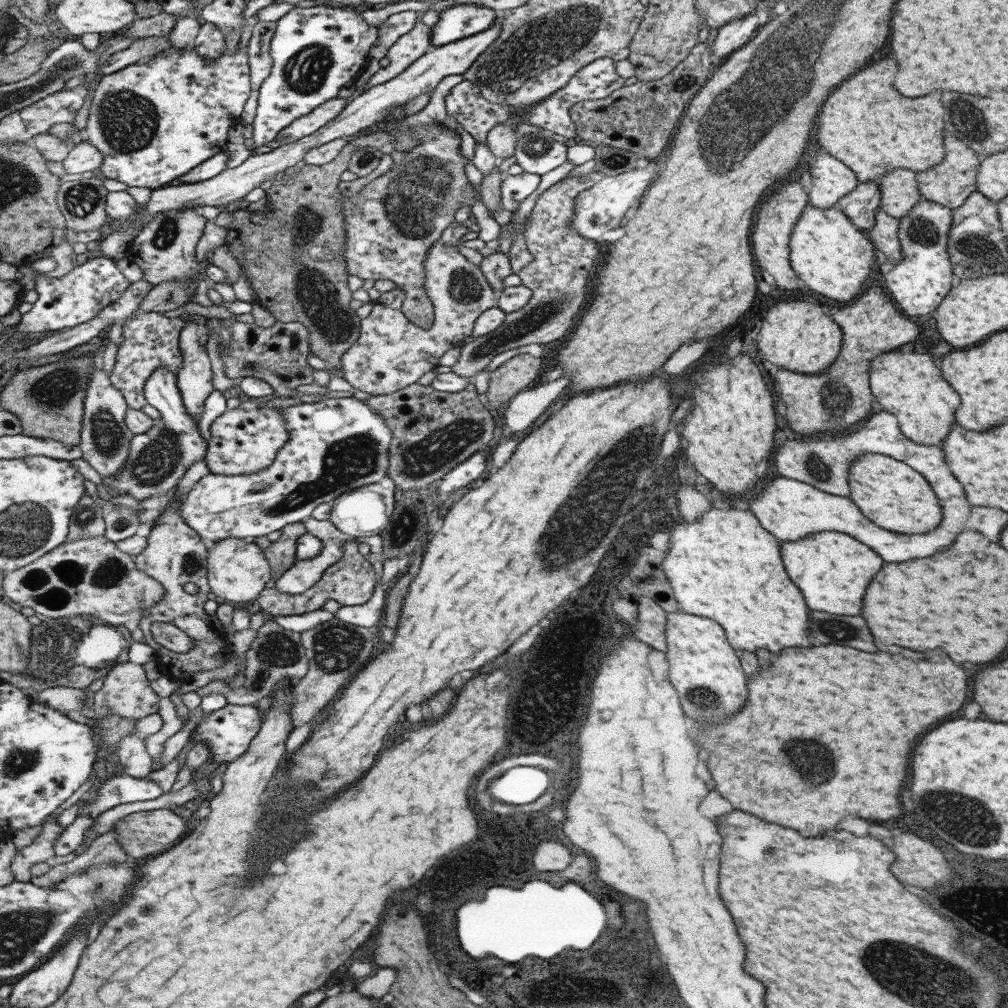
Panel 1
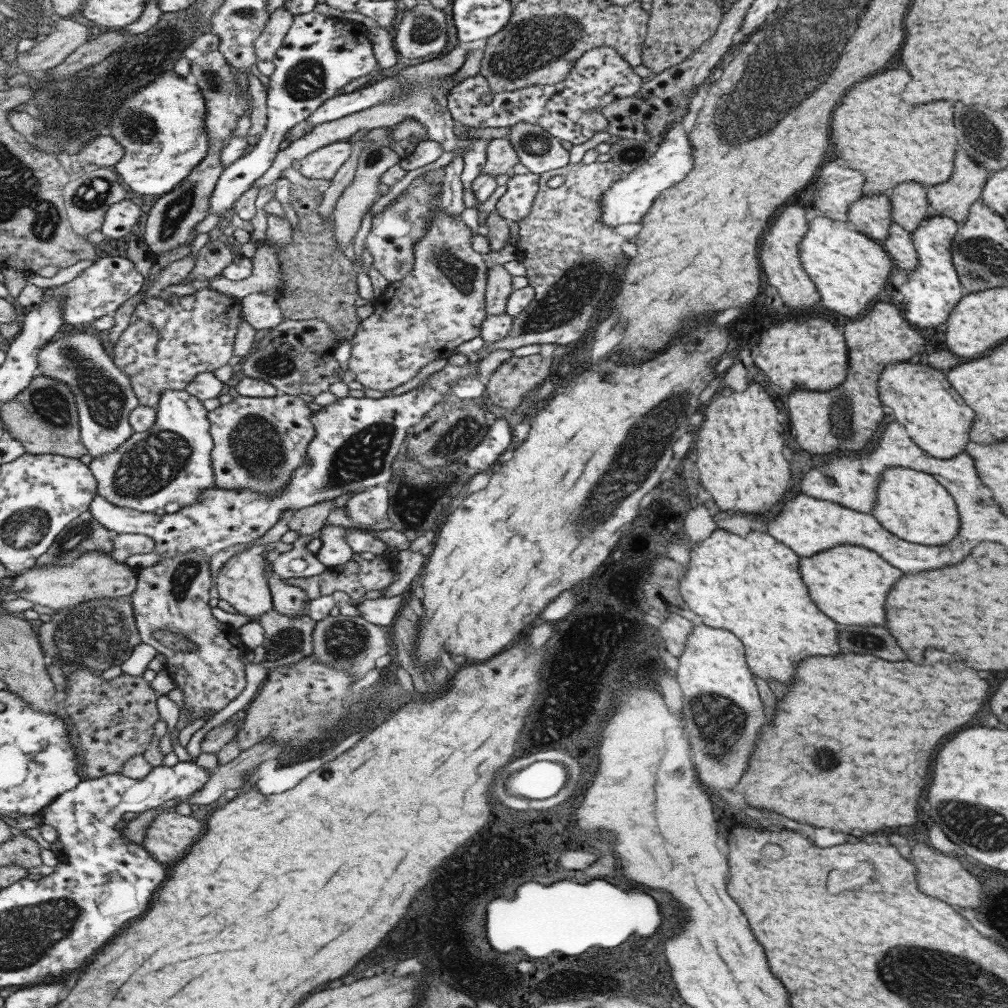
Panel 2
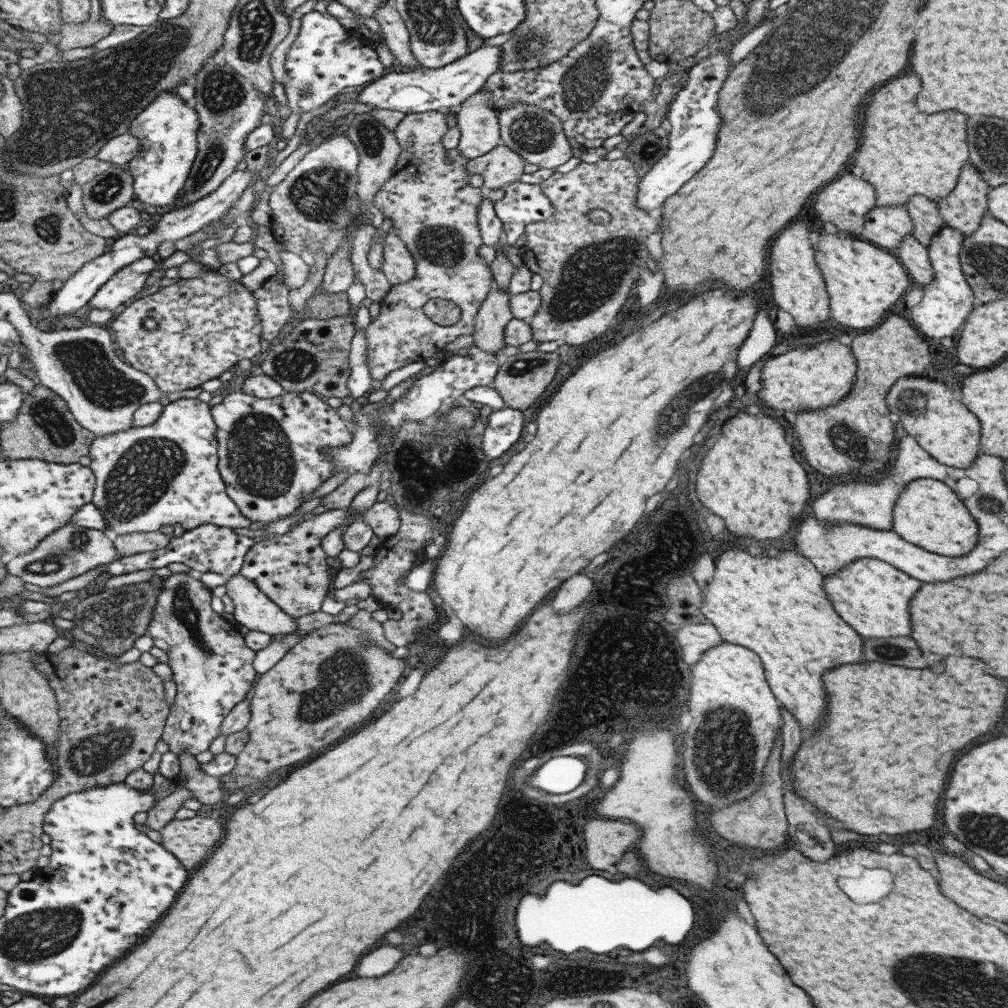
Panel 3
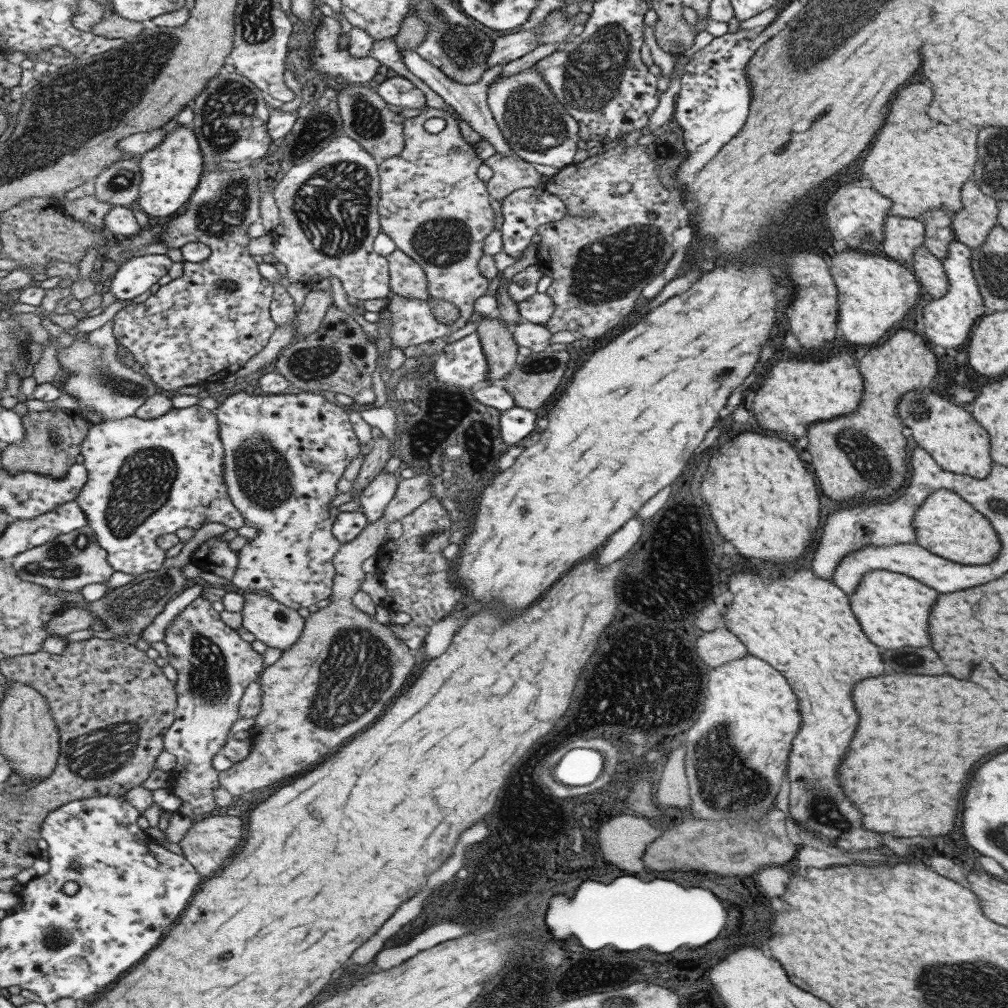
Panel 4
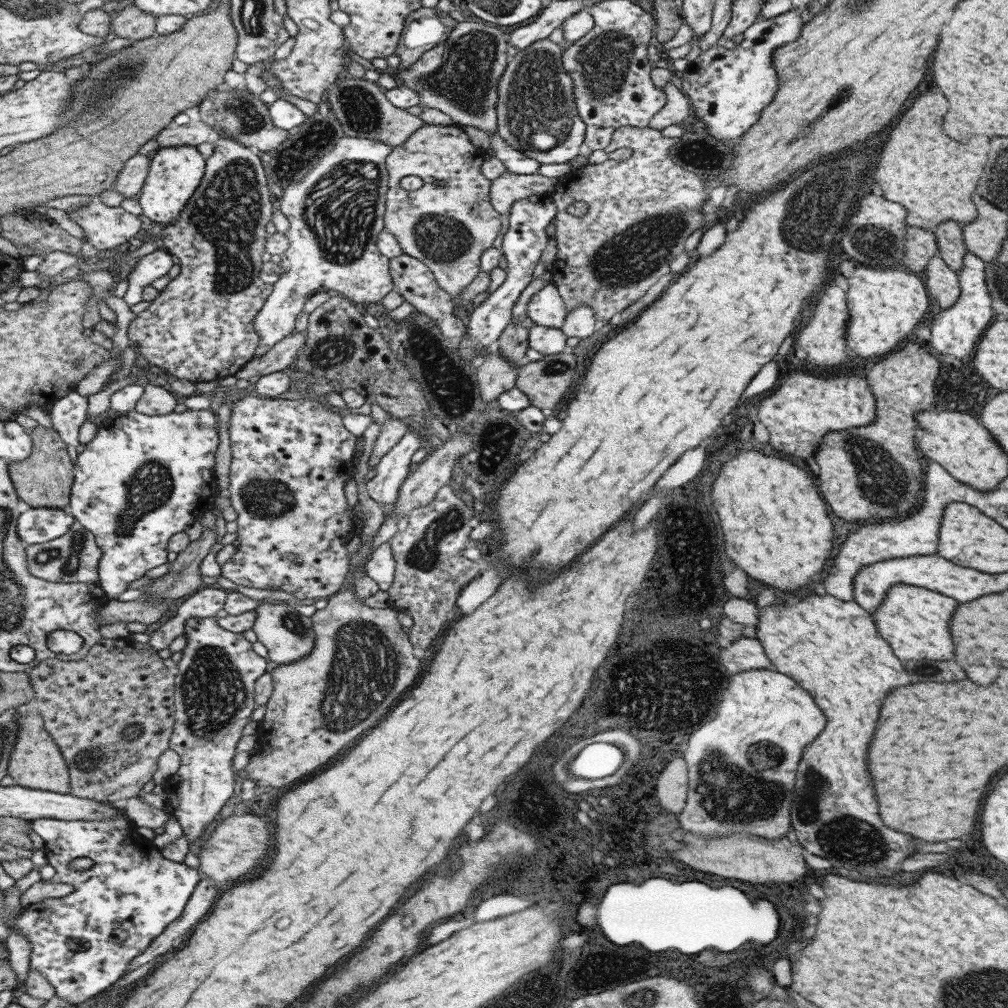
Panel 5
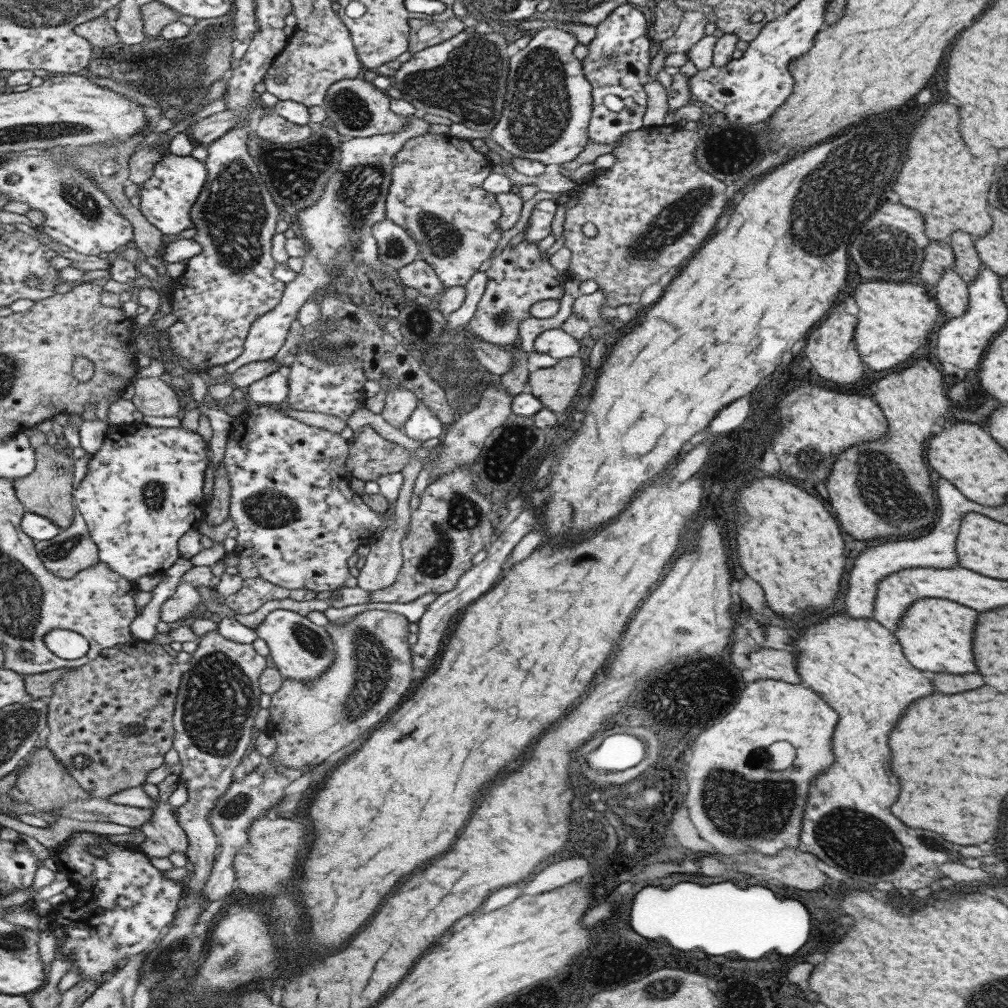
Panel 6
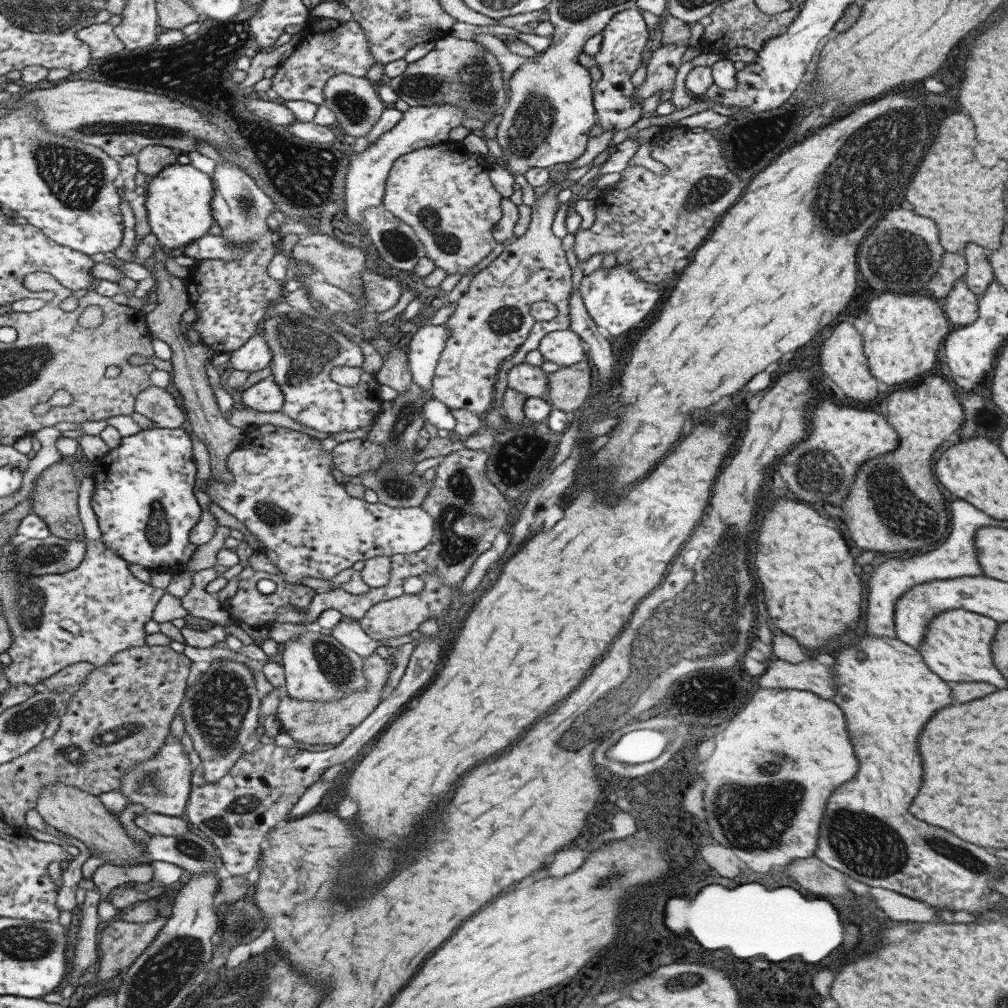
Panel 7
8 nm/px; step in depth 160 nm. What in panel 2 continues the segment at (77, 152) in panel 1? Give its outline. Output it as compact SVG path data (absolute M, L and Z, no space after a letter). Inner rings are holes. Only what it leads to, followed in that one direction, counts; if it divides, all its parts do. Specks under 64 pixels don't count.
M109 135L95 137L79 152L77 160L82 164L96 164L99 167L113 168L125 154L120 141Z

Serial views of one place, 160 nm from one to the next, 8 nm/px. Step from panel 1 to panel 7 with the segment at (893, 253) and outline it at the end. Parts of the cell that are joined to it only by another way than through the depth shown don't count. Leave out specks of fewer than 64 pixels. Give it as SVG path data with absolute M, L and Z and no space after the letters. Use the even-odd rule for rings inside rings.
M959 279L941 299L941 309L947 320L957 328L969 326L977 318L977 295Z

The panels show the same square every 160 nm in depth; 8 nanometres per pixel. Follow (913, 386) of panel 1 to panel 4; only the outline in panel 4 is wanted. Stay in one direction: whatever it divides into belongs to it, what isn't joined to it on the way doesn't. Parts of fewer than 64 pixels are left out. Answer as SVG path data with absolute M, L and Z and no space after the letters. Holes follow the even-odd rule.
M927 388L915 389L905 392L898 398L896 413L902 426L911 430L913 442L926 450L942 470L982 479L989 474L989 468L991 468L991 458L987 454L989 440L987 440L986 430L983 430L983 427L973 420L968 410L955 406L955 404L972 401L976 395L935 394L929 392Z

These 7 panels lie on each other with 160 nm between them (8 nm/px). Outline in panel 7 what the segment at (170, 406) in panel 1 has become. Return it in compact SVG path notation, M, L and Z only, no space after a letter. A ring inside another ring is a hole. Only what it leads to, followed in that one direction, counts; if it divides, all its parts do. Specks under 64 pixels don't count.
M161 428L139 431L126 436L116 448L95 462L94 493L91 506L102 533L102 541L127 562L141 564L151 571L171 573L187 571L187 562L198 549L192 544L192 530L201 522L204 510L195 496L197 460L193 442L183 428Z

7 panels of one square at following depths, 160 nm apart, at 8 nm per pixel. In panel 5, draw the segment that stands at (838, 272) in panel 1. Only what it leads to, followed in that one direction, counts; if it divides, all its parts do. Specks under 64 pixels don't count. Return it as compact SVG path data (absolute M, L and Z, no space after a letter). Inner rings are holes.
M855 266L847 278L845 295L849 318L844 332L846 346L861 358L881 358L899 348L907 334L925 316L928 292L920 275L899 269Z

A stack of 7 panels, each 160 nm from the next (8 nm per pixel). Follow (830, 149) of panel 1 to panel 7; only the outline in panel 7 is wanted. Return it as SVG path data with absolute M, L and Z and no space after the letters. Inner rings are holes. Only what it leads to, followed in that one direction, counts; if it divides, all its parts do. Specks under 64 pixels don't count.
M963 114L945 116L937 130L935 140L929 146L929 154L923 156L911 178L905 200L913 206L913 212L933 220L938 230L939 244L945 252L961 254L965 243L972 242L988 251L997 250L1006 210L1003 207L1003 182L1006 171L999 168L981 168L973 158L973 124Z

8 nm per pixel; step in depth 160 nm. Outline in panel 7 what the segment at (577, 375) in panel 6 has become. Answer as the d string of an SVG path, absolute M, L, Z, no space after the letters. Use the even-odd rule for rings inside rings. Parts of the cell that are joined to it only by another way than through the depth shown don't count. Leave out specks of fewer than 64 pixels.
M583 360L546 374L546 400L552 408L571 413L589 394L589 364Z

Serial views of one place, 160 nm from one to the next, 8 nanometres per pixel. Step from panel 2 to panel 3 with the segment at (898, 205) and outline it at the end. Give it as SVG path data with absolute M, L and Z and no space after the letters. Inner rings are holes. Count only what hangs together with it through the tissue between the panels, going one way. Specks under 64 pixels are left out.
M913 195L903 207L913 223L910 234L927 248L934 234L945 226L941 215L939 215L936 202L925 198L925 195Z

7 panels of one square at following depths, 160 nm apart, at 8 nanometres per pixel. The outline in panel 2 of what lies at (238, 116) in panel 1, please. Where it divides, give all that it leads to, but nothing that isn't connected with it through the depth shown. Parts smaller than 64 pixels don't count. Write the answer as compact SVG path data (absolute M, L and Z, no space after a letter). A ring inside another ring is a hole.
M165 71L146 87L141 87L138 91L131 93L130 97L122 102L122 107L119 108L119 110L114 110L110 120L110 135L117 138L120 141L121 146L124 146L124 157L113 168L123 177L124 184L129 190L145 196L147 200L170 194L173 192L173 189L179 187L193 170L195 170L210 154L211 138L208 133L208 106L204 94L193 78L182 77L180 74L175 74L174 71Z

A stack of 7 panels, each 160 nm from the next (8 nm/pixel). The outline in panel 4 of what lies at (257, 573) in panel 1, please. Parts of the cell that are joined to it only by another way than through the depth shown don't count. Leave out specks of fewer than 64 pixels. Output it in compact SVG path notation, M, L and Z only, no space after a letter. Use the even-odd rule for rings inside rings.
M260 593L244 594L242 626L268 647L288 649L301 634L304 619L296 610Z

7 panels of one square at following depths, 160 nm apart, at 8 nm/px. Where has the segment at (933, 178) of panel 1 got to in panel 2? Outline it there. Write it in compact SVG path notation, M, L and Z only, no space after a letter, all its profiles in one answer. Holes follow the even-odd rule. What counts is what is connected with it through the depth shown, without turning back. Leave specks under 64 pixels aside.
M959 147L954 152L952 163L951 174L945 182L925 187L926 198L933 213L951 218L960 225L969 214L969 206L980 200L981 190L989 172L973 162Z

